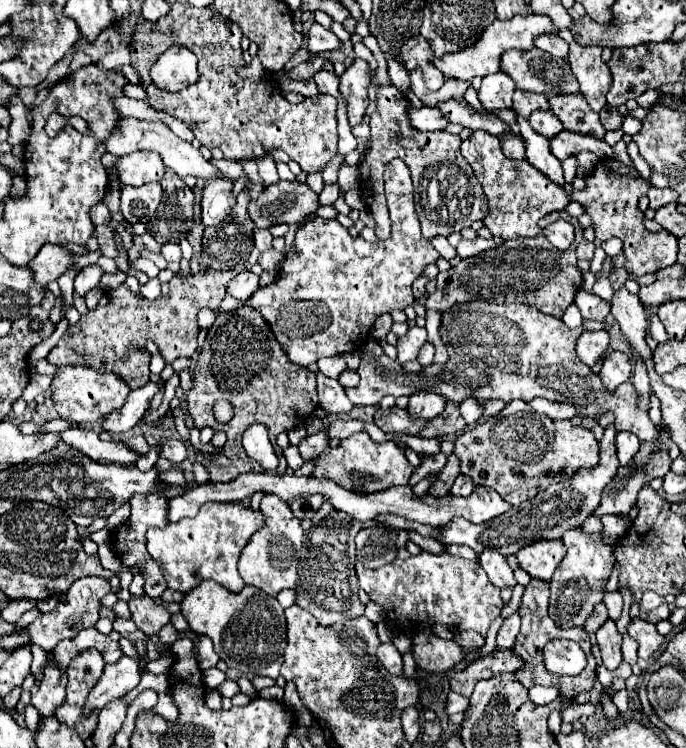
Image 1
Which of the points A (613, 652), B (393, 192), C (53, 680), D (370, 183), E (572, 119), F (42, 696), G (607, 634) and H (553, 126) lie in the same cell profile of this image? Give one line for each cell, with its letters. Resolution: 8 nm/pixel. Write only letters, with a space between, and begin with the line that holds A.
A G
B
C F
D
E
H

